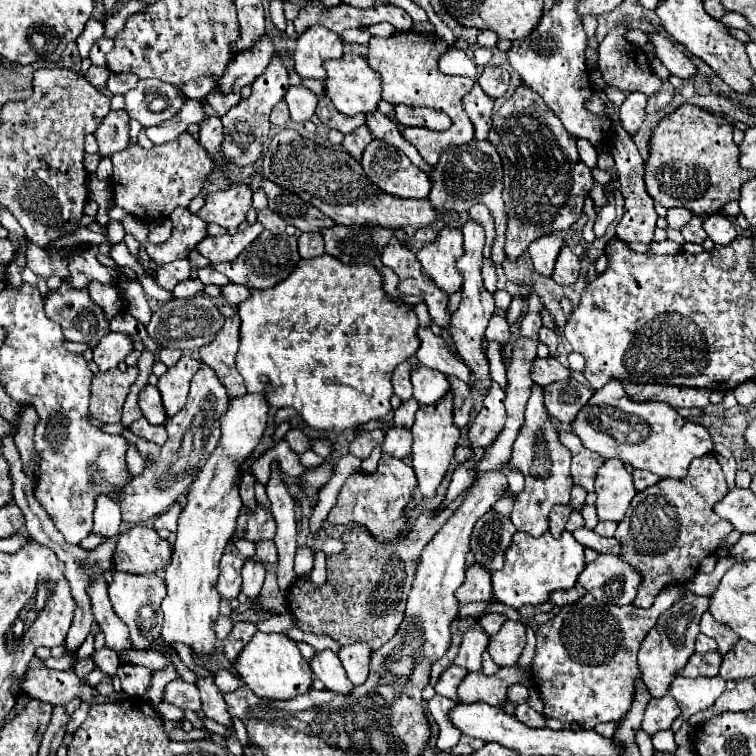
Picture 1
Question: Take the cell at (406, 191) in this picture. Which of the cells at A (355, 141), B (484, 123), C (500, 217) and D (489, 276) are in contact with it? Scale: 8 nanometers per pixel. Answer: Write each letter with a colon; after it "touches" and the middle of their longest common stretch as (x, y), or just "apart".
A: touches (366, 147)
B: apart
C: touches (430, 186)
D: apart

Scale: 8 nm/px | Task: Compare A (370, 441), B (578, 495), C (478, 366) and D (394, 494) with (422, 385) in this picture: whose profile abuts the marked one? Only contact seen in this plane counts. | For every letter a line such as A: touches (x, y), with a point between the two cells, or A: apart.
A: apart
B: apart
C: apart
D: apart

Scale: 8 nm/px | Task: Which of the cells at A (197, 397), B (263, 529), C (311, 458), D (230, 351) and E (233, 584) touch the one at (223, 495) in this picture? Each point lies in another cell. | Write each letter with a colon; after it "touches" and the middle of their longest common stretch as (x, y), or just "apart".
A: touches (216, 443)
B: touches (235, 523)
C: apart
D: touches (238, 396)
E: touches (217, 577)

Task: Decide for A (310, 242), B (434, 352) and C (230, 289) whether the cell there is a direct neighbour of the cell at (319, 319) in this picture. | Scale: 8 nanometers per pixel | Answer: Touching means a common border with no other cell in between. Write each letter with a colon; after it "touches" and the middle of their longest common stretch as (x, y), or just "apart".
A: touches (313, 256)
B: touches (420, 341)
C: touches (246, 299)

